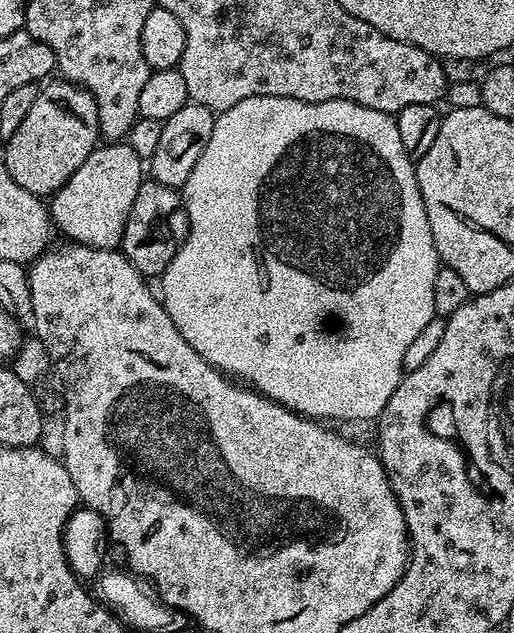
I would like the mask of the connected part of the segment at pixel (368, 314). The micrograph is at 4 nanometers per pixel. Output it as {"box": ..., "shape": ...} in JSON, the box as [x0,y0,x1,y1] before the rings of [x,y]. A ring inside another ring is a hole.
{"box":[159,95,439,421],"shape":[[[270,95],[247,97],[247,101],[239,101],[239,105],[231,105],[231,109],[222,111],[217,115],[215,129],[211,129],[211,141],[207,141],[207,149],[203,149],[203,157],[199,157],[199,161],[195,161],[195,169],[191,169],[191,177],[187,177],[183,194],[185,194],[185,211],[189,214],[189,236],[183,239],[183,242],[178,246],[171,265],[167,265],[167,269],[159,276],[159,284],[161,283],[159,298],[164,303],[171,321],[175,321],[175,329],[179,329],[179,333],[183,333],[187,345],[191,345],[191,349],[195,349],[195,353],[202,355],[218,371],[226,376],[236,377],[238,380],[246,379],[246,381],[241,381],[252,385],[265,398],[271,399],[275,403],[280,403],[281,406],[287,407],[299,415],[318,421],[333,421],[329,419],[376,420],[380,416],[382,409],[387,405],[387,401],[391,401],[391,393],[395,393],[402,374],[406,370],[405,354],[408,353],[409,346],[428,329],[429,322],[435,319],[433,312],[435,309],[434,286],[436,273],[439,268],[435,241],[431,237],[431,225],[427,225],[427,209],[423,205],[423,197],[419,193],[419,185],[417,184],[417,168],[414,160],[405,156],[403,141],[399,138],[399,125],[396,118],[390,112],[380,111],[379,109],[367,109],[355,101],[347,101],[346,99],[308,103],[307,101],[299,101],[291,97],[271,97]],[[356,255],[361,259],[369,259],[374,255],[377,259],[385,260],[370,275],[365,275],[364,261],[357,259],[353,263],[353,258]]]}

